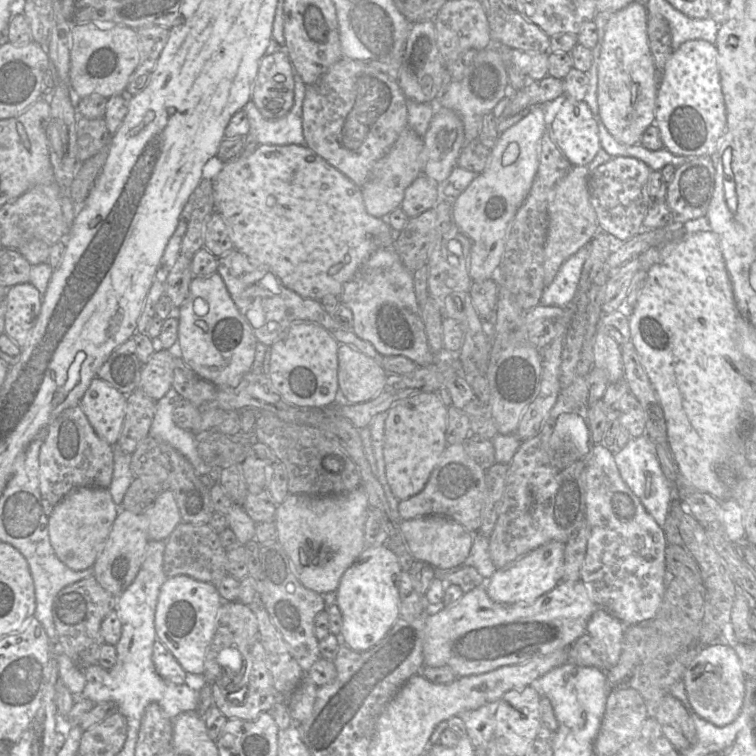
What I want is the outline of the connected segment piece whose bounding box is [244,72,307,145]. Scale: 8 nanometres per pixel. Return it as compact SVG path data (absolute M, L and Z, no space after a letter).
M297 72L294 74L294 104L291 110L282 118L265 118L255 103L249 100L244 106L250 130L259 145L305 145L303 133L303 103L306 84Z

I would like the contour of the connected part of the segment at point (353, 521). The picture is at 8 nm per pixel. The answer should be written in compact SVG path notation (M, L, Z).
M362 486L342 496L289 494L277 505L277 541L289 557L300 583L318 594L336 592L344 572L366 548L365 524L369 509Z

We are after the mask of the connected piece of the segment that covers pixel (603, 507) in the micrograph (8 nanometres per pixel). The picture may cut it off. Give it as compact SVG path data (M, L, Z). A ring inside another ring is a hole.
M603 444L592 445L582 481L589 537L580 581L598 609L605 610L624 626L647 624L660 610L666 589L664 531L623 482L613 452Z

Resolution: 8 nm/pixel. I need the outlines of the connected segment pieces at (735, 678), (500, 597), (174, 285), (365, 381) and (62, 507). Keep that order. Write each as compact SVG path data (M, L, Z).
M714 644L701 647L687 666L682 682L692 711L701 719L723 727L740 714L745 695L745 674L731 646Z
M550 541L497 569L485 583L488 596L497 603L508 605L533 603L561 582L564 549L565 543Z
M179 254L176 263L169 271L165 294L171 298L176 310L188 296L190 283L194 277L191 268L192 258Z
M340 344L338 360L339 389L350 404L368 402L380 394L388 374L373 358Z
M108 488L72 490L55 505L49 516L49 537L57 557L74 571L93 568L118 513L119 506L114 503Z

